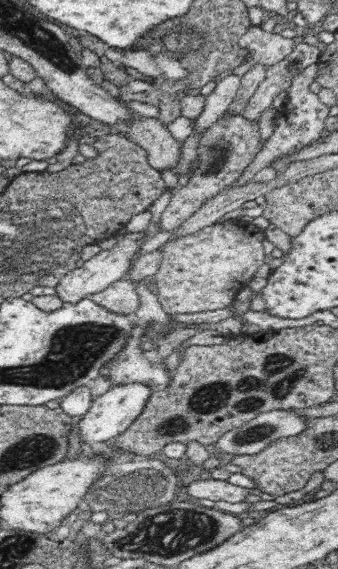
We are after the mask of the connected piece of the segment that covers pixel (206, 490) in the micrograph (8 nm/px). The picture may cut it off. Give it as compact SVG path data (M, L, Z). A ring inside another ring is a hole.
M217 479L195 481L186 486L186 490L194 501L207 498L207 500L213 502L224 500L231 504L245 502L250 494L247 488L233 485L226 480Z

